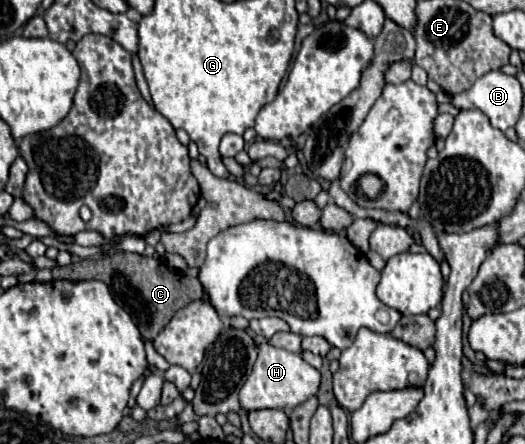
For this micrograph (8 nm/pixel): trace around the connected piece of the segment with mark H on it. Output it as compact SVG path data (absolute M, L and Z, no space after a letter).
M268 342L258 346L258 360L254 364L252 376L244 382L240 390L240 404L246 410L260 410L260 408L280 408L290 412L298 404L306 402L310 396L318 392L320 386L320 372L312 368L308 362L302 360L300 354L274 348Z

